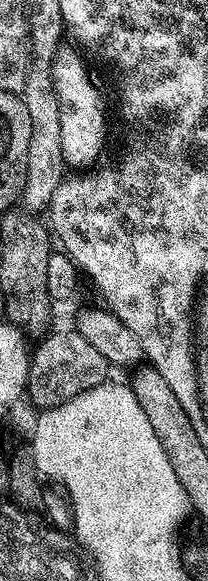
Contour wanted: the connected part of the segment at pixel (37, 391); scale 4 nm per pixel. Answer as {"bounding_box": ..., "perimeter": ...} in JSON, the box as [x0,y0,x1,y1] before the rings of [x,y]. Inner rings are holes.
{"bounding_box":[25,331,109,411],"perimeter":[[[71,331],[71,333],[51,333],[47,339],[38,348],[35,347],[32,352],[25,397],[26,400],[31,400],[32,403],[36,405],[36,410],[39,411],[52,409],[53,407],[61,407],[61,403],[73,399],[73,395],[81,395],[81,391],[89,391],[89,387],[102,385],[104,381],[108,380],[109,373],[107,372],[109,372],[109,366],[105,355],[100,355],[100,353],[89,344],[89,339],[85,339],[78,331]]]}

